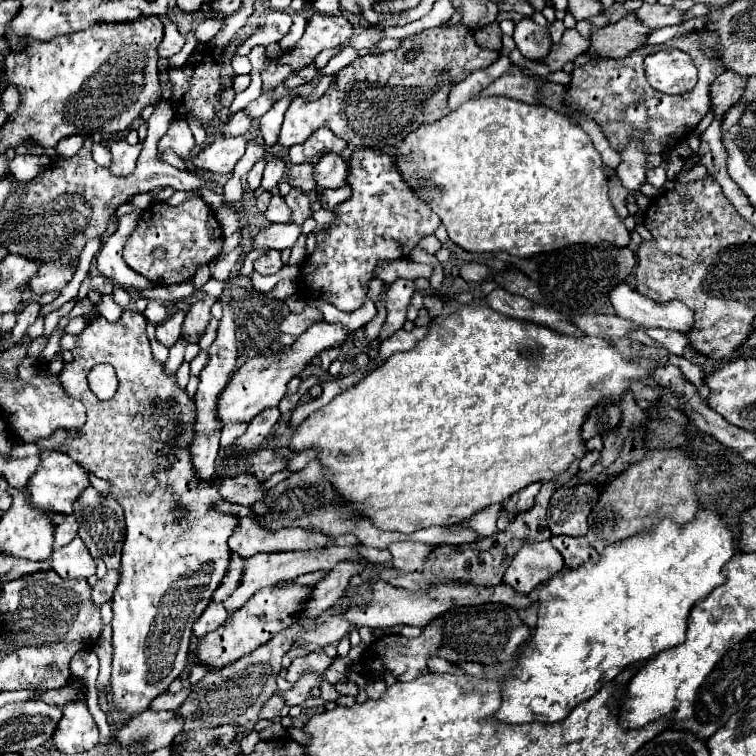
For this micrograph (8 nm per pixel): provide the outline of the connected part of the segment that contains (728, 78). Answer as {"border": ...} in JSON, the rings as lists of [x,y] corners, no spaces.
{"border":[[[730,70],[722,72],[710,86],[710,106],[718,120],[724,120],[724,114],[740,100],[748,78],[732,74]]]}

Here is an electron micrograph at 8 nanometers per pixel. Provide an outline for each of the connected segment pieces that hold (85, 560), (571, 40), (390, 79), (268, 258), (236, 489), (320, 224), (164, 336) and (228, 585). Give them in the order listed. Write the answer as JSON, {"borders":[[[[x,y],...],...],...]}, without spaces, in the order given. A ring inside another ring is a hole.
{"borders":[[[[78,536],[60,550],[54,550],[50,556],[50,564],[52,570],[64,580],[88,578],[96,574],[96,562]]],[[[570,28],[570,30],[564,32],[564,36],[562,36],[562,40],[558,44],[552,44],[550,46],[548,56],[542,58],[540,62],[544,62],[550,68],[550,72],[556,72],[566,62],[576,60],[586,50],[588,50],[588,40],[582,38],[576,28]]],[[[456,24],[452,28],[430,28],[422,34],[416,34],[414,38],[406,38],[404,44],[396,52],[384,52],[380,56],[362,56],[356,58],[350,66],[338,72],[338,82],[334,82],[328,92],[316,100],[306,102],[304,98],[294,98],[284,114],[284,124],[278,134],[276,144],[290,148],[294,144],[304,144],[310,134],[314,134],[318,128],[330,128],[338,138],[344,138],[354,148],[372,148],[372,150],[396,150],[400,142],[414,132],[422,124],[432,124],[448,114],[448,94],[452,86],[462,82],[468,74],[488,68],[498,60],[498,52],[482,50],[474,42],[474,32],[470,28],[464,28],[462,24]],[[414,50],[414,60],[404,60],[404,54]]],[[[268,250],[258,260],[254,260],[254,270],[260,274],[276,274],[280,270],[280,252]]],[[[226,476],[218,490],[220,490],[220,496],[226,498],[228,502],[246,504],[246,506],[252,506],[266,494],[262,490],[262,484],[250,476]]],[[[320,208],[318,212],[314,212],[312,214],[312,218],[316,220],[316,230],[314,232],[320,232],[326,224],[330,224],[332,220],[334,220],[334,214],[330,212],[330,210],[324,210],[324,208]]],[[[178,310],[174,316],[170,316],[166,322],[158,324],[156,326],[156,340],[164,346],[172,346],[176,340],[178,340],[178,334],[180,334],[180,328],[182,328],[182,320],[184,320],[186,312],[184,310]]],[[[232,552],[228,572],[226,572],[226,576],[222,578],[218,590],[212,594],[212,600],[214,600],[214,602],[224,602],[224,600],[238,588],[238,584],[240,584],[240,580],[242,580],[242,572],[244,572],[244,560],[242,560],[238,554]]]]}

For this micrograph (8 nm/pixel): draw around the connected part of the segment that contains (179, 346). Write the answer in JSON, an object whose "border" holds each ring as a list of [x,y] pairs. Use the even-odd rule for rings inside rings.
{"border":[[[176,342],[172,348],[170,348],[170,356],[168,360],[164,362],[164,372],[166,374],[176,374],[176,370],[180,368],[182,364],[182,358],[184,358],[184,348],[186,348],[186,342]]]}

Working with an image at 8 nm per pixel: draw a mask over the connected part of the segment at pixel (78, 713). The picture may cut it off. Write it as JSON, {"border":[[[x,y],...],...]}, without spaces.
{"border":[[[68,702],[62,706],[62,718],[52,734],[54,746],[64,754],[78,754],[100,742],[98,726],[84,702]]]}

